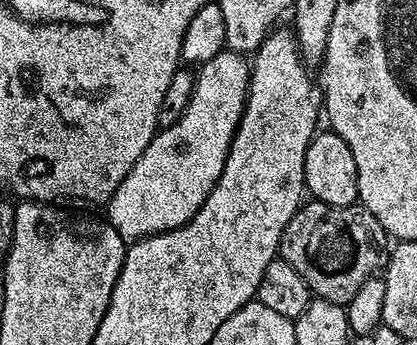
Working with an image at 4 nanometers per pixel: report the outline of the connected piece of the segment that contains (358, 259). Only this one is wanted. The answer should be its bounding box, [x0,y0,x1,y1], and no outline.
[278,199,386,306]

